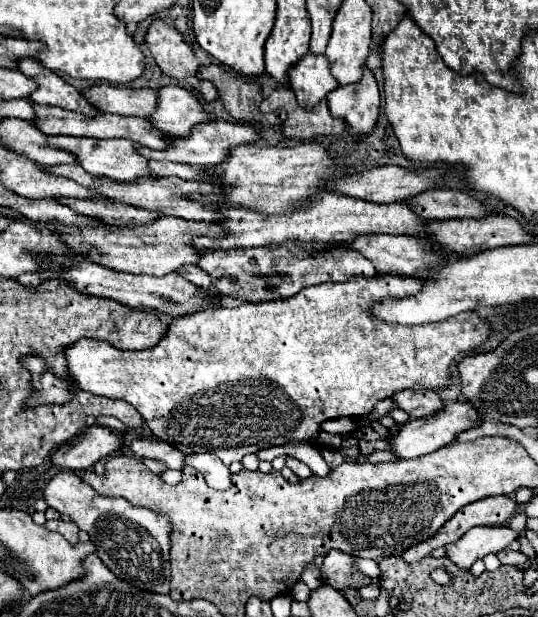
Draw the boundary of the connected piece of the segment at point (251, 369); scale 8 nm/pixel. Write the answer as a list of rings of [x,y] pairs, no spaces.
[[[375,275],[375,277],[353,277],[347,283],[323,283],[323,285],[315,285],[302,289],[299,295],[293,295],[289,299],[277,299],[277,301],[267,301],[267,303],[243,303],[239,307],[233,309],[225,309],[225,307],[207,307],[207,311],[197,311],[191,315],[183,315],[183,317],[175,317],[167,331],[165,337],[143,351],[119,351],[113,345],[105,343],[105,341],[97,341],[97,339],[79,339],[77,343],[69,345],[65,349],[65,359],[67,359],[67,375],[69,379],[57,377],[47,363],[43,361],[43,357],[39,355],[27,355],[21,357],[21,365],[27,367],[27,371],[31,373],[31,387],[33,393],[29,395],[29,399],[25,401],[23,407],[33,409],[39,405],[49,405],[49,403],[67,403],[73,399],[73,391],[81,389],[81,391],[89,391],[93,395],[99,397],[109,397],[109,399],[121,399],[129,405],[133,405],[139,415],[143,417],[145,425],[153,431],[155,437],[159,437],[161,441],[177,447],[181,453],[189,455],[189,453],[215,453],[227,467],[233,461],[241,461],[247,453],[257,453],[261,449],[273,447],[273,445],[285,445],[289,441],[311,441],[317,439],[317,435],[321,433],[321,423],[329,421],[329,419],[339,419],[339,417],[361,417],[373,411],[373,407],[377,405],[377,401],[383,401],[387,397],[391,397],[397,391],[403,389],[441,389],[441,387],[449,387],[447,381],[447,369],[449,365],[455,361],[455,357],[459,357],[459,353],[467,353],[475,347],[479,347],[485,337],[489,337],[489,325],[479,319],[475,313],[461,313],[455,317],[449,317],[445,321],[439,323],[425,323],[425,325],[413,325],[413,327],[405,327],[405,325],[387,325],[379,319],[375,319],[371,315],[371,305],[377,301],[383,301],[387,297],[405,297],[411,293],[417,293],[423,287],[421,279],[415,277],[393,277],[393,275]]]

